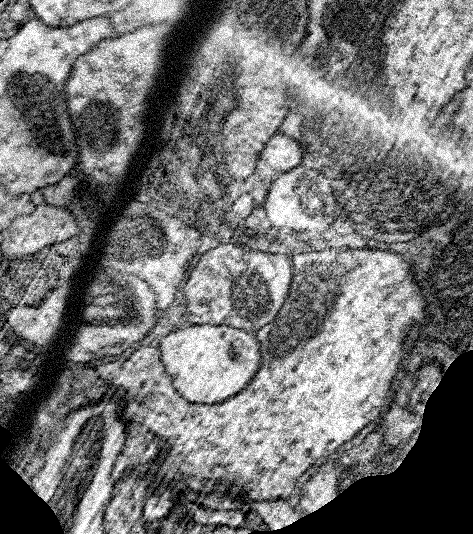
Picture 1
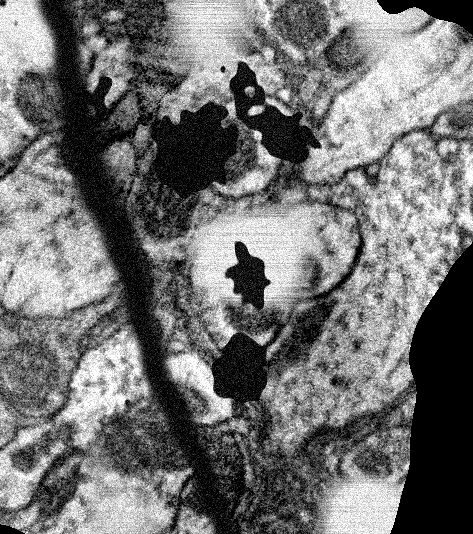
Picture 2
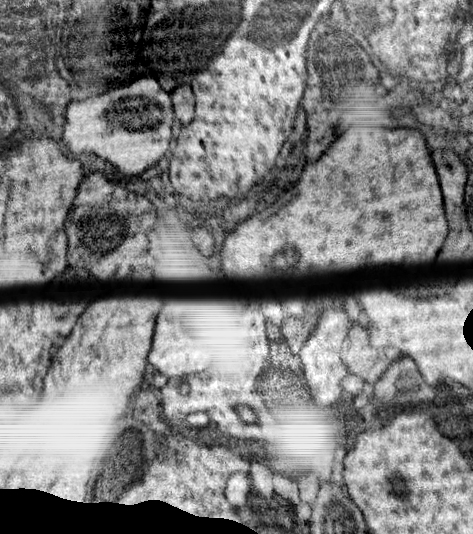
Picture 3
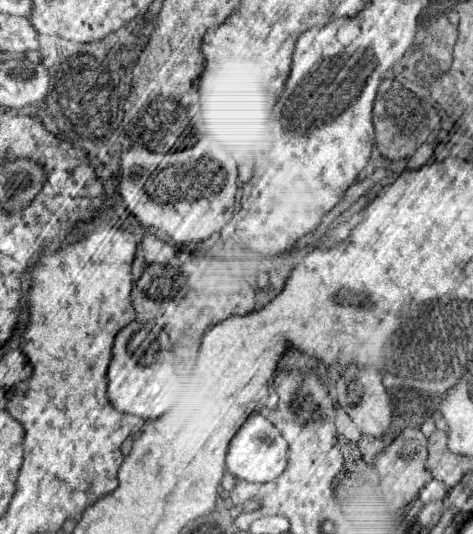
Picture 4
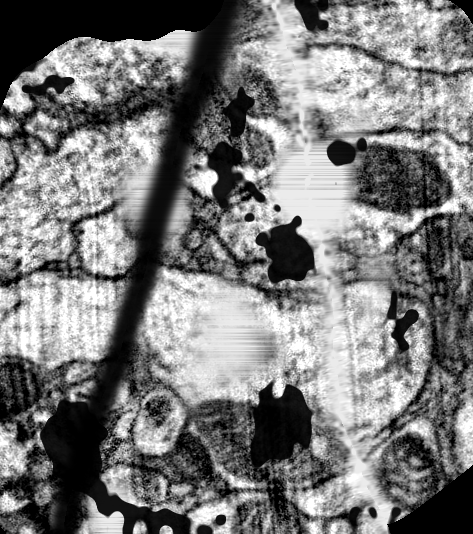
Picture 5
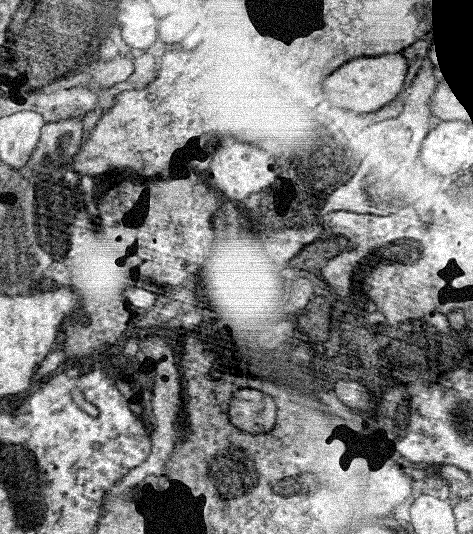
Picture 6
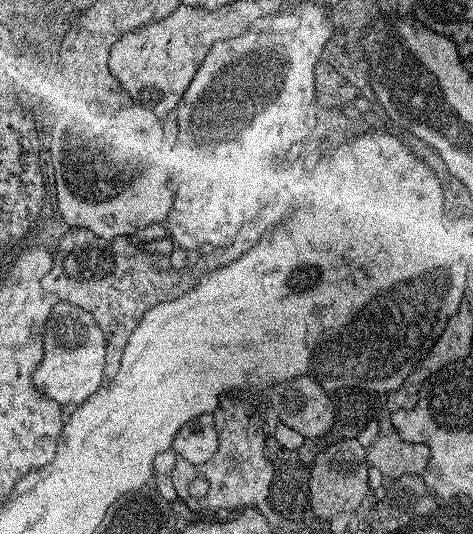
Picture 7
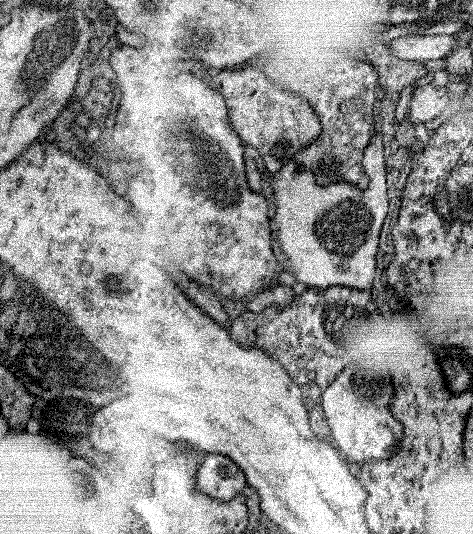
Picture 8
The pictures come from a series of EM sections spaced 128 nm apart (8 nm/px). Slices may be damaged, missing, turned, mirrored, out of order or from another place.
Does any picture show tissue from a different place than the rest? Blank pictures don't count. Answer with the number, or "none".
6

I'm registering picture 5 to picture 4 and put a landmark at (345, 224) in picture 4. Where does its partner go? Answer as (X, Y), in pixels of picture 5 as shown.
(309, 297)

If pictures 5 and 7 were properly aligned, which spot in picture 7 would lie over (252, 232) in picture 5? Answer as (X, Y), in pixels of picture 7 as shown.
(211, 208)

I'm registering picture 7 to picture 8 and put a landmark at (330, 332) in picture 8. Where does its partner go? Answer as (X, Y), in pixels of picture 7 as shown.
(99, 285)

